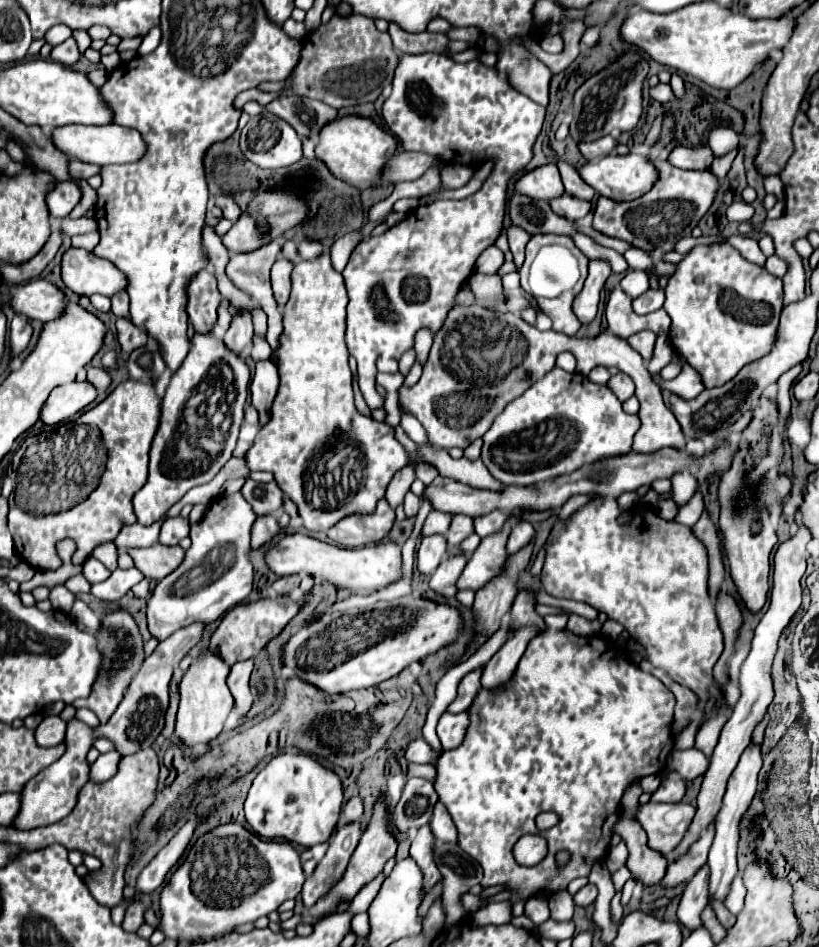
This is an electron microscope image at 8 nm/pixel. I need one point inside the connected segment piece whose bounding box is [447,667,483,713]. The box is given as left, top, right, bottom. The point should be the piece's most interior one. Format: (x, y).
(471, 685)

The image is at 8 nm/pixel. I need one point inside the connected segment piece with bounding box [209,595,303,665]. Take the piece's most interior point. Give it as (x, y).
(246, 629)

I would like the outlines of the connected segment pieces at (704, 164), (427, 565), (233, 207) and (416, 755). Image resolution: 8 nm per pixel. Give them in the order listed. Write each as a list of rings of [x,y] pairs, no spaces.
[[[707,145],[699,147],[675,147],[667,161],[681,169],[709,169],[713,161],[713,151]]]
[[[443,535],[423,537],[421,547],[417,551],[417,557],[415,557],[419,573],[431,575],[439,567],[441,559],[445,557],[445,553],[447,553],[447,541],[445,541]]]
[[[217,195],[217,197],[215,197],[215,205],[217,205],[217,207],[221,207],[221,211],[223,211],[223,217],[225,217],[225,219],[237,221],[237,217],[241,215],[239,205],[237,205],[231,197],[227,197],[227,195]]]
[[[417,737],[415,741],[409,743],[405,757],[411,763],[427,763],[427,765],[437,765],[441,751],[435,751],[423,737]]]

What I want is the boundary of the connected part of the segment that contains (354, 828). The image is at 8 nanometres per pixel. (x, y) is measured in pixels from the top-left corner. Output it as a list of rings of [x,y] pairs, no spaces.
[[[359,823],[341,825],[337,829],[335,837],[331,837],[325,857],[319,861],[313,875],[303,885],[301,897],[303,897],[303,905],[307,909],[313,907],[323,895],[327,895],[335,887],[335,883],[343,877],[349,857],[353,855],[355,847],[359,843],[359,837],[361,837]]]

